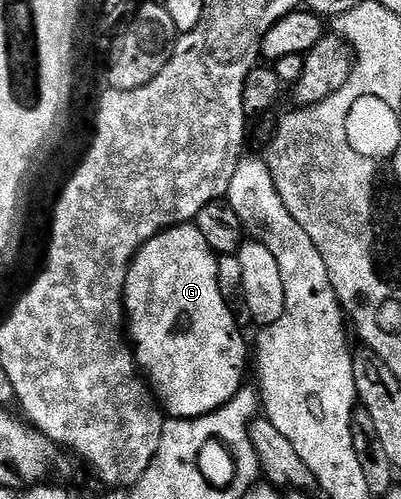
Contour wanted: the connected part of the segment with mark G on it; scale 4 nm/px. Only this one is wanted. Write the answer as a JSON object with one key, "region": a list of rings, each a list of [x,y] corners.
{"region":[[[195,223],[176,224],[172,228],[166,228],[159,232],[150,242],[146,242],[136,251],[136,256],[132,259],[132,264],[128,267],[126,274],[126,286],[124,287],[124,310],[126,313],[126,332],[130,337],[132,351],[136,357],[139,371],[143,379],[150,385],[161,409],[169,417],[178,420],[197,420],[199,416],[210,414],[218,410],[245,383],[244,367],[250,364],[250,344],[244,341],[241,325],[236,323],[236,315],[226,306],[226,298],[222,298],[222,290],[218,290],[218,256],[212,251],[209,242],[201,231],[196,228]]]}

